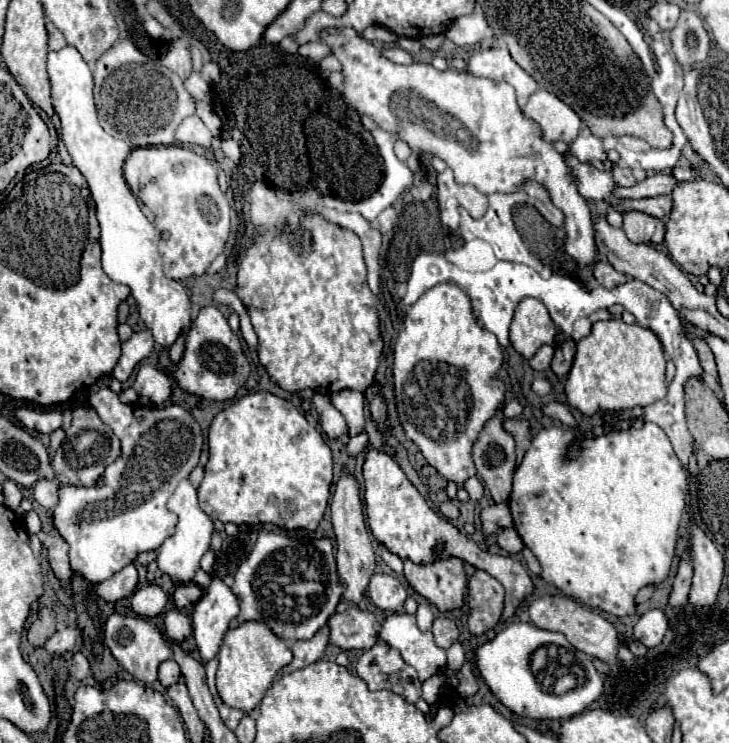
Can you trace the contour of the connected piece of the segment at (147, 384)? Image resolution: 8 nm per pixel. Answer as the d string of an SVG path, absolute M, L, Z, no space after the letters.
M143 363L139 367L135 381L133 381L133 389L141 399L151 401L153 405L163 405L171 397L169 377L161 369L149 363Z

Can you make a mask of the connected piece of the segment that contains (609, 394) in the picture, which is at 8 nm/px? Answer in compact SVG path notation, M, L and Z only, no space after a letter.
M621 319L597 321L591 333L577 343L573 367L567 375L565 395L569 405L583 415L599 411L621 411L651 405L667 395L665 353L655 331L627 325Z

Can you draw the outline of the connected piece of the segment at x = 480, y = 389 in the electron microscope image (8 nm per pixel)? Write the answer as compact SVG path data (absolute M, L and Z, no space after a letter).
M441 283L429 289L411 305L403 331L395 341L395 363L393 363L393 385L399 423L411 443L419 447L423 457L431 467L437 469L441 477L457 483L461 489L469 477L475 477L475 465L471 459L473 443L483 431L485 423L497 415L505 399L505 383L495 379L503 365L501 347L489 331L477 325L471 311L471 301L453 283Z

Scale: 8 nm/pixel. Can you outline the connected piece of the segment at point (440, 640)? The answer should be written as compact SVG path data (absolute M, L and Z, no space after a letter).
M439 617L439 619L435 619L431 633L433 633L433 637L435 637L435 643L437 643L439 647L443 647L443 649L449 649L449 647L457 641L457 637L459 637L459 631L457 631L455 621L449 619L449 617Z

